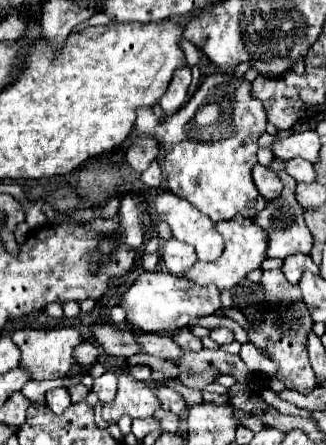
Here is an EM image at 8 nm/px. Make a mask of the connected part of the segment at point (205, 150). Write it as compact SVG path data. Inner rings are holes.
M217 71L207 75L199 89L191 95L185 107L181 107L175 115L163 115L161 105L155 103L151 107L139 107L135 129L139 135L149 135L159 139L163 149L163 171L167 175L169 189L187 199L195 209L207 215L211 221L227 221L237 213L245 217L255 217L267 201L259 195L251 167L257 163L257 139L265 133L267 115L265 107L259 99L251 95L251 83L243 77L235 77L233 71ZM207 103L233 105L231 113L225 109L221 119L213 125L199 127L195 123L195 113Z

